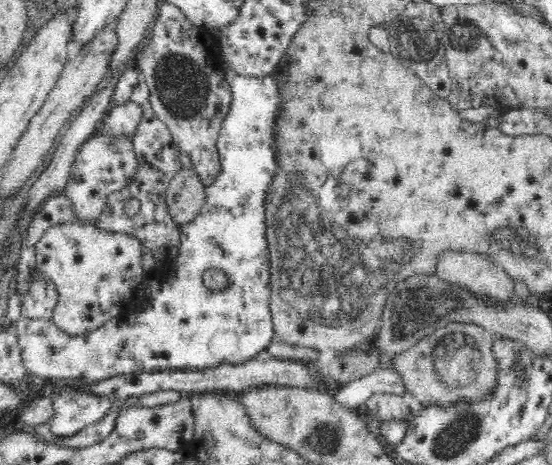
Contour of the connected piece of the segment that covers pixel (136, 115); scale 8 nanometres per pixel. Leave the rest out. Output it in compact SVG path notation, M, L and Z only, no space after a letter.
M131 101L117 105L104 117L99 125L100 129L109 132L111 136L125 134L131 136L141 119L142 108Z

